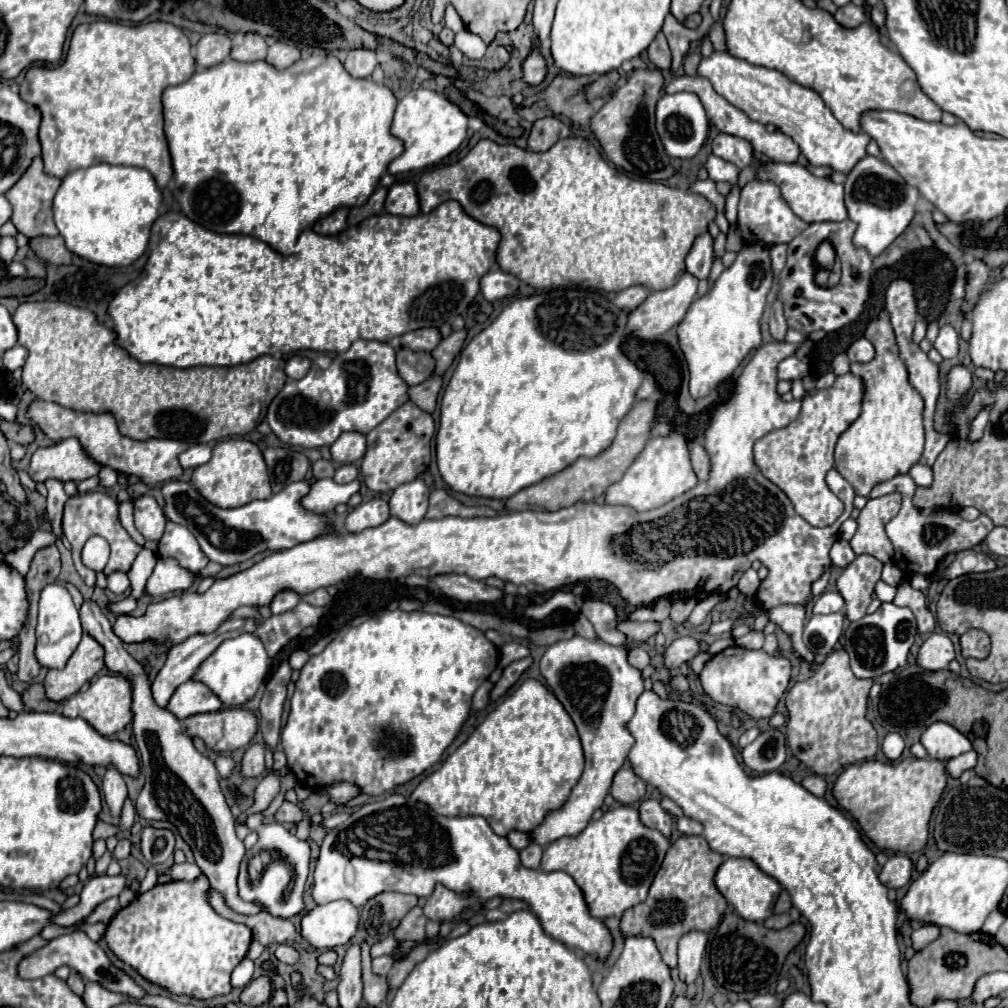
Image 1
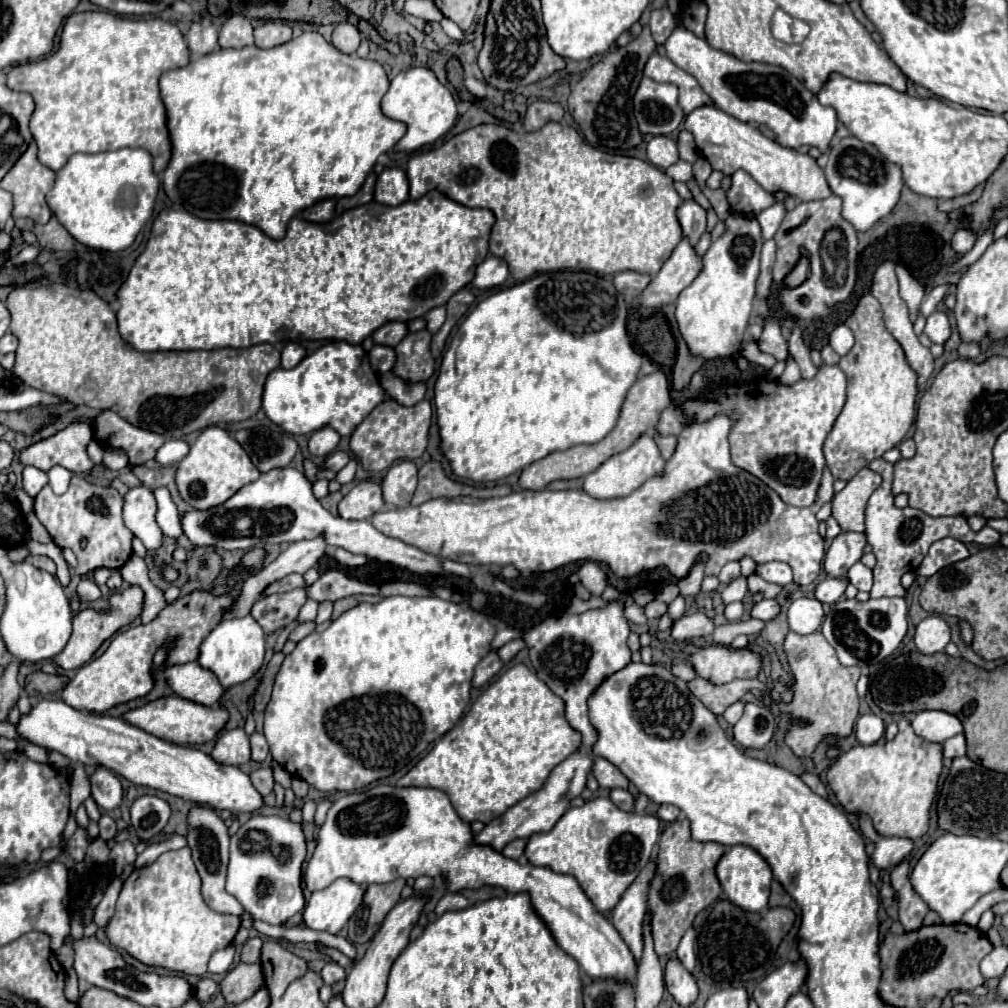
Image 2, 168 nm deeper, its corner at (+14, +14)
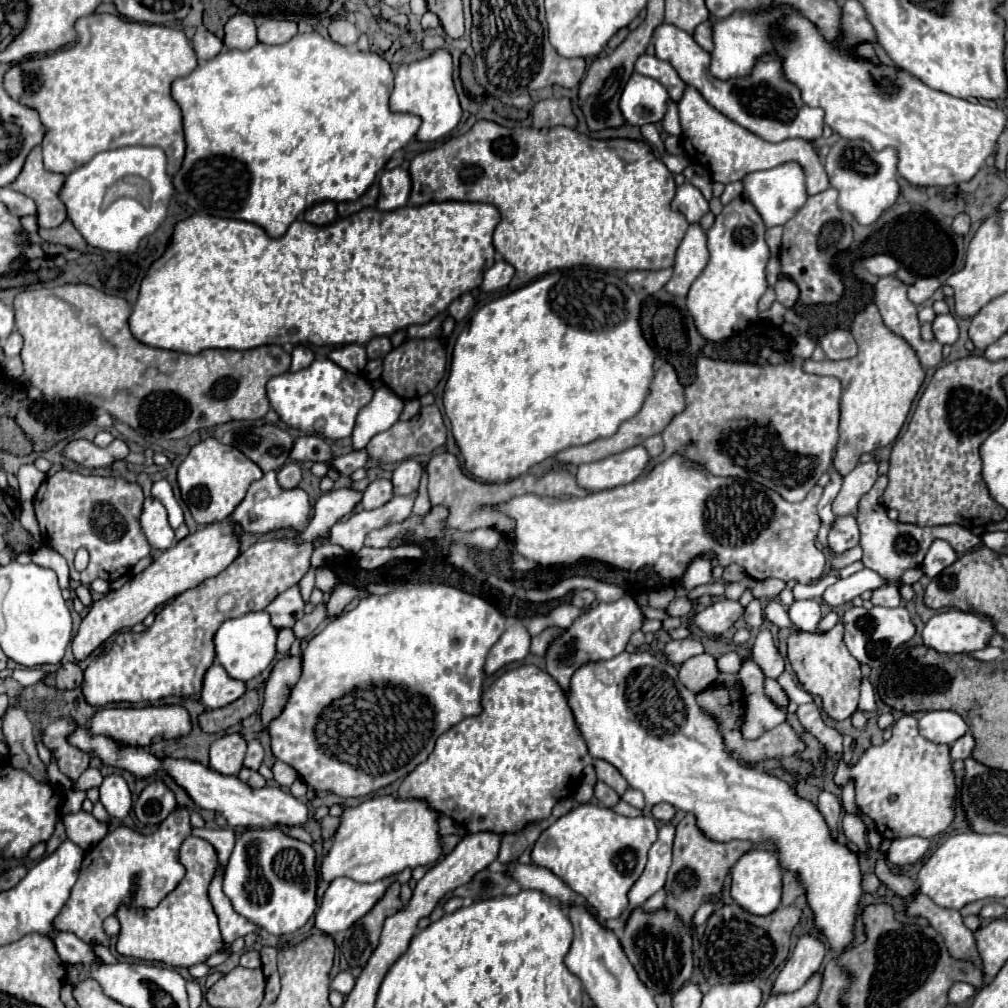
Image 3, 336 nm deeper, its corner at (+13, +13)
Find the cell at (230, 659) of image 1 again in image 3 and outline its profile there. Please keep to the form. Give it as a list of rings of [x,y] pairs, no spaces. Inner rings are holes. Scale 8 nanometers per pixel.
[[[249,612],[245,616],[223,622],[221,628],[217,630],[215,634],[217,662],[225,666],[231,678],[247,682],[271,666],[277,654],[275,642],[277,642],[277,630],[275,626],[271,626],[269,614],[267,612]]]

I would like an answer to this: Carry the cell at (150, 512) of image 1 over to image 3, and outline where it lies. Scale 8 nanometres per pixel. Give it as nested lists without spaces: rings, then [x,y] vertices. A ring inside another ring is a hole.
[[[145,498],[141,528],[149,540],[149,546],[155,552],[163,552],[175,544],[175,532],[167,522],[165,506],[155,498]]]

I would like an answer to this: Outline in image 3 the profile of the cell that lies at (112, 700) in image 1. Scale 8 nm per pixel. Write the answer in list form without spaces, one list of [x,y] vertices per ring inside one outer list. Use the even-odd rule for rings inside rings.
[[[337,488],[337,490],[323,494],[313,504],[313,514],[311,514],[311,522],[307,524],[307,530],[301,530],[291,538],[269,538],[269,540],[261,540],[261,542],[249,546],[221,574],[201,582],[199,586],[195,586],[195,588],[179,594],[171,602],[167,602],[157,612],[155,622],[147,630],[143,630],[141,634],[131,634],[131,632],[117,634],[109,644],[105,644],[103,652],[97,658],[93,658],[85,670],[85,682],[83,682],[85,700],[91,706],[105,706],[111,702],[131,702],[133,704],[133,702],[155,702],[165,696],[199,694],[201,686],[203,686],[203,676],[215,662],[213,636],[219,630],[219,626],[225,620],[239,618],[247,612],[265,610],[275,600],[275,596],[279,596],[281,592],[285,592],[287,588],[297,584],[311,566],[309,560],[311,560],[315,538],[327,538],[327,530],[331,530],[331,526],[335,522],[339,522],[341,518],[349,516],[355,510],[355,506],[361,502],[361,498],[363,498],[363,492],[353,490],[353,488]],[[225,594],[231,594],[235,598],[235,606],[229,612],[219,612],[217,602]]]

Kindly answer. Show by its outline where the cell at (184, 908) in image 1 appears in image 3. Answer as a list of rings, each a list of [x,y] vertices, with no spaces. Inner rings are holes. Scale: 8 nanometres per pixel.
[[[189,836],[181,846],[181,864],[187,868],[185,878],[155,910],[119,908],[117,918],[121,922],[121,932],[117,952],[121,956],[189,968],[219,952],[221,932],[207,894],[217,868],[217,852],[207,840]]]

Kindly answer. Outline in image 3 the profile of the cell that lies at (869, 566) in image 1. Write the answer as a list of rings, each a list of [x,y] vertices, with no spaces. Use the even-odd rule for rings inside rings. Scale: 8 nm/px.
[[[853,514],[835,518],[829,530],[829,548],[833,554],[841,554],[859,544],[859,528]]]

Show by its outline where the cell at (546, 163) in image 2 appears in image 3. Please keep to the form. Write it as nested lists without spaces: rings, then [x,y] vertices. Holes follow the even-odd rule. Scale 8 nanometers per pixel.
[[[479,120],[473,124],[473,128],[461,136],[449,138],[447,142],[443,142],[439,148],[433,150],[425,150],[421,154],[417,154],[411,160],[409,166],[411,172],[411,180],[413,180],[413,188],[411,188],[411,196],[409,196],[409,204],[411,206],[421,206],[427,202],[445,202],[445,200],[461,200],[461,202],[487,202],[487,204],[495,204],[501,212],[501,222],[495,228],[493,234],[493,246],[495,250],[515,268],[515,276],[511,280],[511,288],[521,288],[529,282],[533,282],[535,278],[551,272],[551,270],[559,270],[559,268],[571,268],[571,266],[597,266],[603,270],[663,270],[673,266],[675,260],[675,250],[679,246],[679,242],[685,236],[685,230],[689,226],[687,218],[683,218],[683,214],[673,212],[671,210],[671,200],[675,196],[675,180],[673,174],[667,170],[667,166],[655,158],[653,150],[649,148],[647,142],[643,140],[625,140],[625,138],[613,138],[613,140],[593,140],[573,128],[565,128],[565,126],[557,126],[557,128],[505,128],[499,126],[497,122],[489,122],[489,120]]]

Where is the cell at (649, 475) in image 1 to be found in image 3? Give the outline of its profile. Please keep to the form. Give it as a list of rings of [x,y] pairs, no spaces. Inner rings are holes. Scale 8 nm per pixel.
[[[643,446],[623,450],[597,462],[581,464],[577,470],[577,484],[589,492],[609,490],[631,484],[637,480],[649,462],[649,454]]]

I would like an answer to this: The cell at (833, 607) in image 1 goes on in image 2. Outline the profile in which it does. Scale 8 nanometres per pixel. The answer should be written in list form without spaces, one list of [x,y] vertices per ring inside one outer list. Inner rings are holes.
[[[826,577],[824,581],[820,581],[814,589],[814,597],[822,603],[836,603],[842,595],[844,595],[844,589],[846,589],[846,581],[844,579],[834,579],[834,577]]]

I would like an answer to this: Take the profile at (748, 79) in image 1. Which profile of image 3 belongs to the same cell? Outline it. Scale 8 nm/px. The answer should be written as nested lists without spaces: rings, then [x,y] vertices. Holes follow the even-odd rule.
[[[663,22],[655,28],[653,44],[655,44],[655,56],[659,60],[669,62],[677,70],[679,78],[685,84],[697,88],[701,92],[701,96],[713,108],[717,108],[721,114],[725,114],[733,122],[741,124],[743,128],[751,130],[753,134],[761,136],[763,140],[783,142],[787,138],[803,138],[803,140],[821,138],[823,110],[803,104],[801,92],[791,82],[787,82],[783,78],[779,60],[759,62],[753,68],[749,78],[733,78],[733,80],[721,82],[721,80],[717,80],[709,74],[711,56],[685,30],[679,30],[677,26],[671,26],[671,24]]]

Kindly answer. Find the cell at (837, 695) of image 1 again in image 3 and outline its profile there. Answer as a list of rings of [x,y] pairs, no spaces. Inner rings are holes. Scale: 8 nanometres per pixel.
[[[837,622],[833,630],[819,636],[789,636],[787,658],[795,670],[803,688],[811,694],[819,694],[827,716],[833,720],[845,720],[857,710],[861,670],[859,662],[843,646],[843,622]]]

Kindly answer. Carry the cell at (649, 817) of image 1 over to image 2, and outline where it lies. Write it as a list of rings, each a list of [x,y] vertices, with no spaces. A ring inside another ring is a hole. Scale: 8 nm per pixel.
[[[612,789],[610,799],[612,799],[612,801],[618,805],[618,809],[628,811],[628,813],[632,813],[632,811],[634,811],[636,797],[634,797],[634,793],[630,793],[628,789]]]

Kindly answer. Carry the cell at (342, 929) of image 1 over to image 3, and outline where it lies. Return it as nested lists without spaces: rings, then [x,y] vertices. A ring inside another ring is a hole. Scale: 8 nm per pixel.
[[[335,878],[327,888],[321,906],[315,914],[317,930],[325,934],[337,934],[347,930],[359,918],[363,918],[379,898],[383,898],[387,886],[383,880],[371,884],[359,884],[351,878]]]

